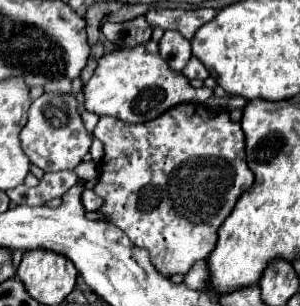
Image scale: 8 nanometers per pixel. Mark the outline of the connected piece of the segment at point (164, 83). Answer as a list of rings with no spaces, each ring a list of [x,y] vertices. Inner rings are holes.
[[[149,41],[133,49],[113,49],[97,59],[93,77],[83,87],[85,109],[95,115],[111,115],[125,123],[145,123],[159,117],[179,103],[205,103],[213,91],[207,87],[193,89],[183,73],[175,73],[161,59],[157,43]]]

